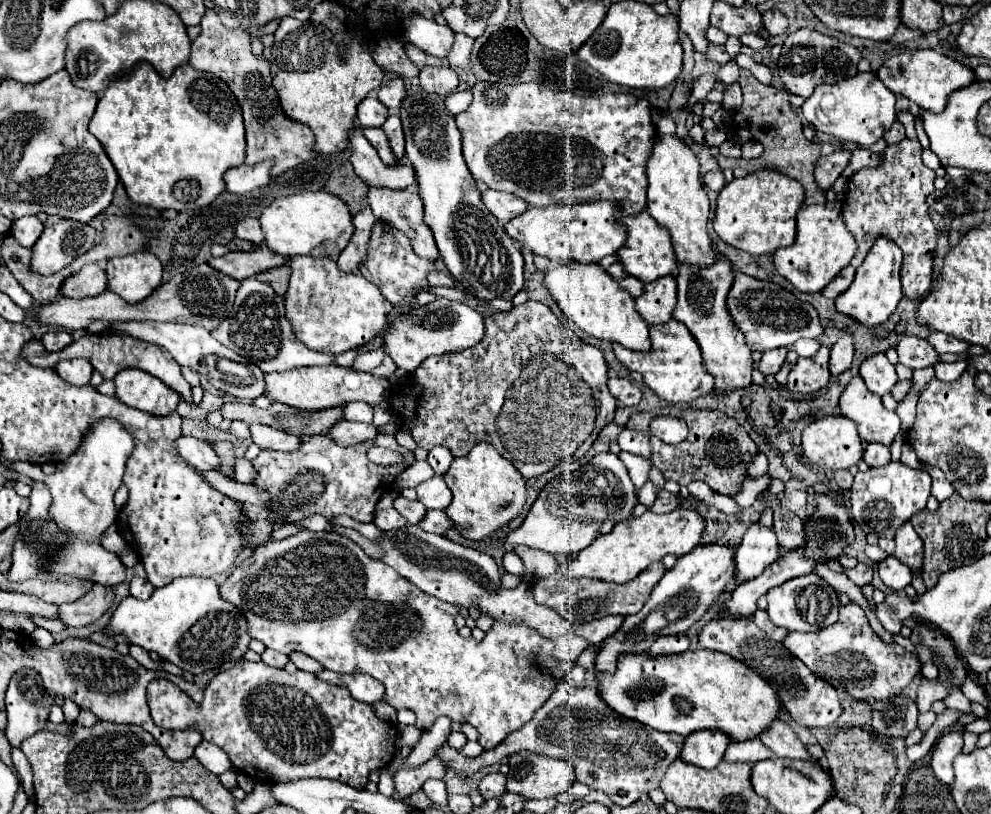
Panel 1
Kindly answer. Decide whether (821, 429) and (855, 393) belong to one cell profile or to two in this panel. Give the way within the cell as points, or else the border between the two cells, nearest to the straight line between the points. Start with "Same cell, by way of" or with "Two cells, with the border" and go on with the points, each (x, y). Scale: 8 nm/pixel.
Two cells, with the border (838, 412), (841, 412), (844, 416), (847, 416), (847, 419), (853, 420), (858, 425), (858, 432), (864, 444)

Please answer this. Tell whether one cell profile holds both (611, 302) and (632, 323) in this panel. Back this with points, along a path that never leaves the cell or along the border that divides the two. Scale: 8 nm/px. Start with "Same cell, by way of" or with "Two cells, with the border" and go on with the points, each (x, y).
Same cell, by way of (631, 316)

